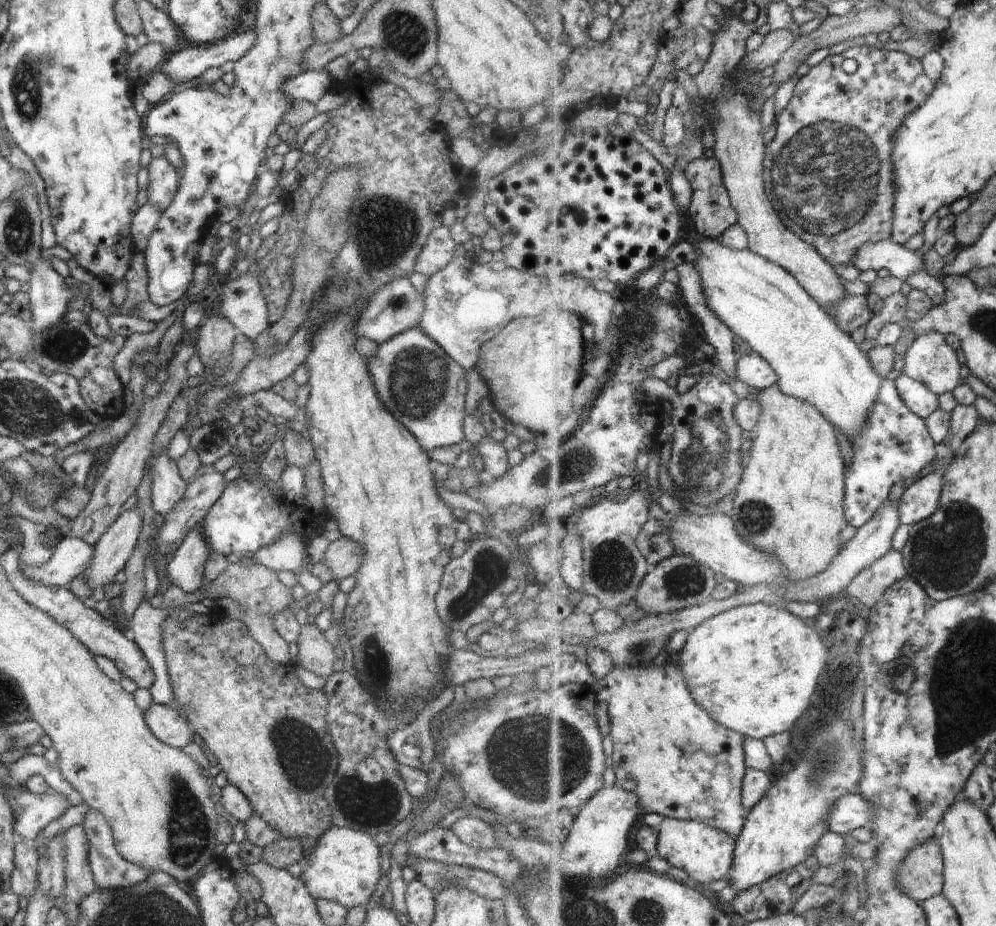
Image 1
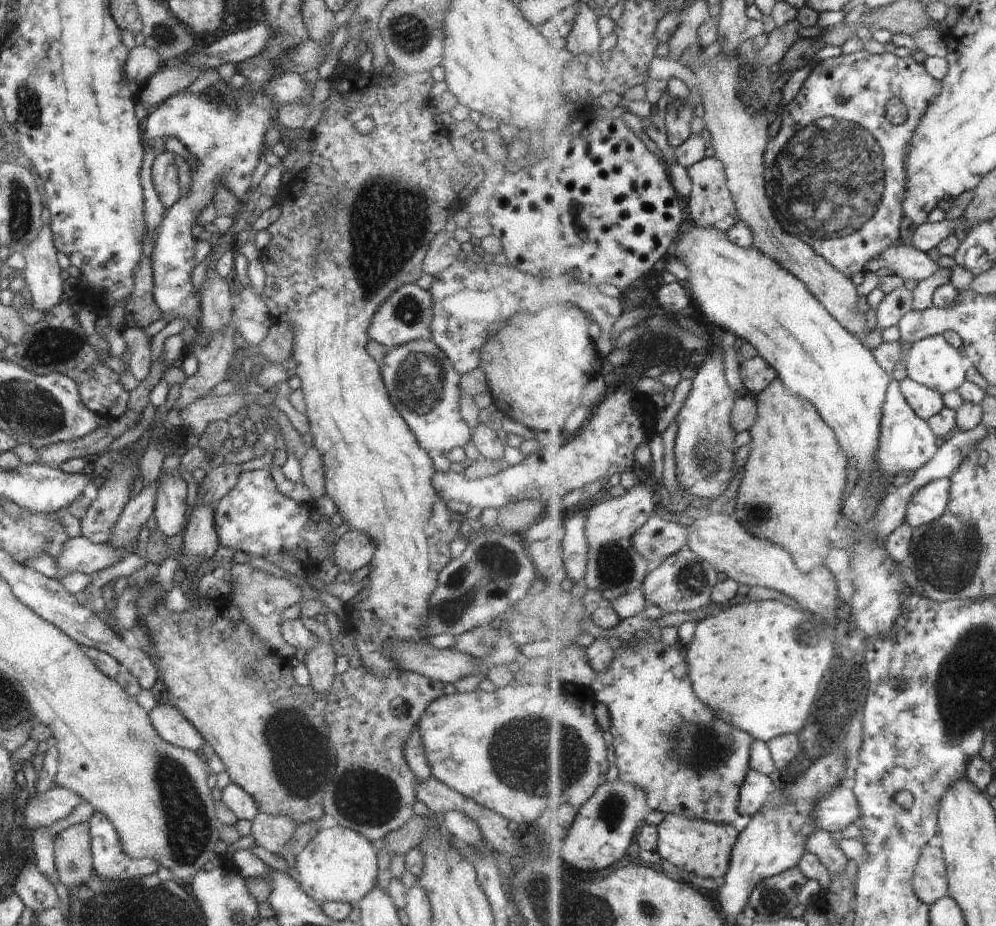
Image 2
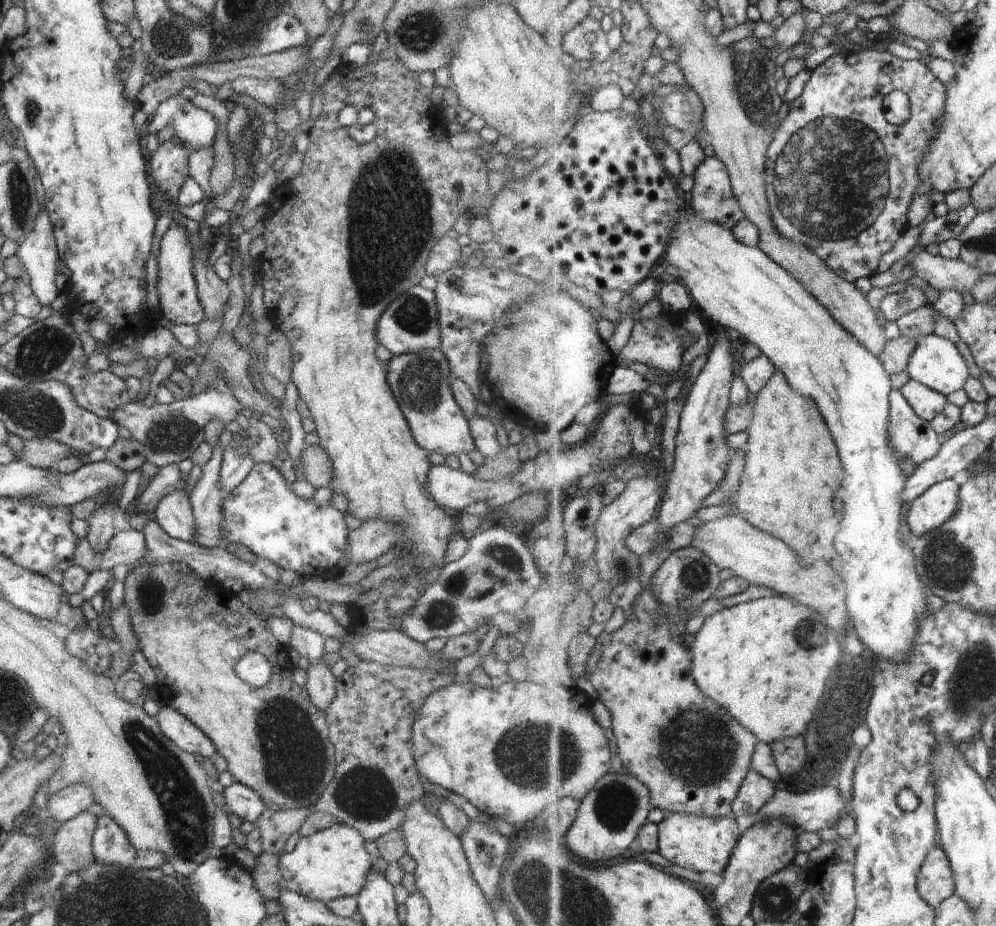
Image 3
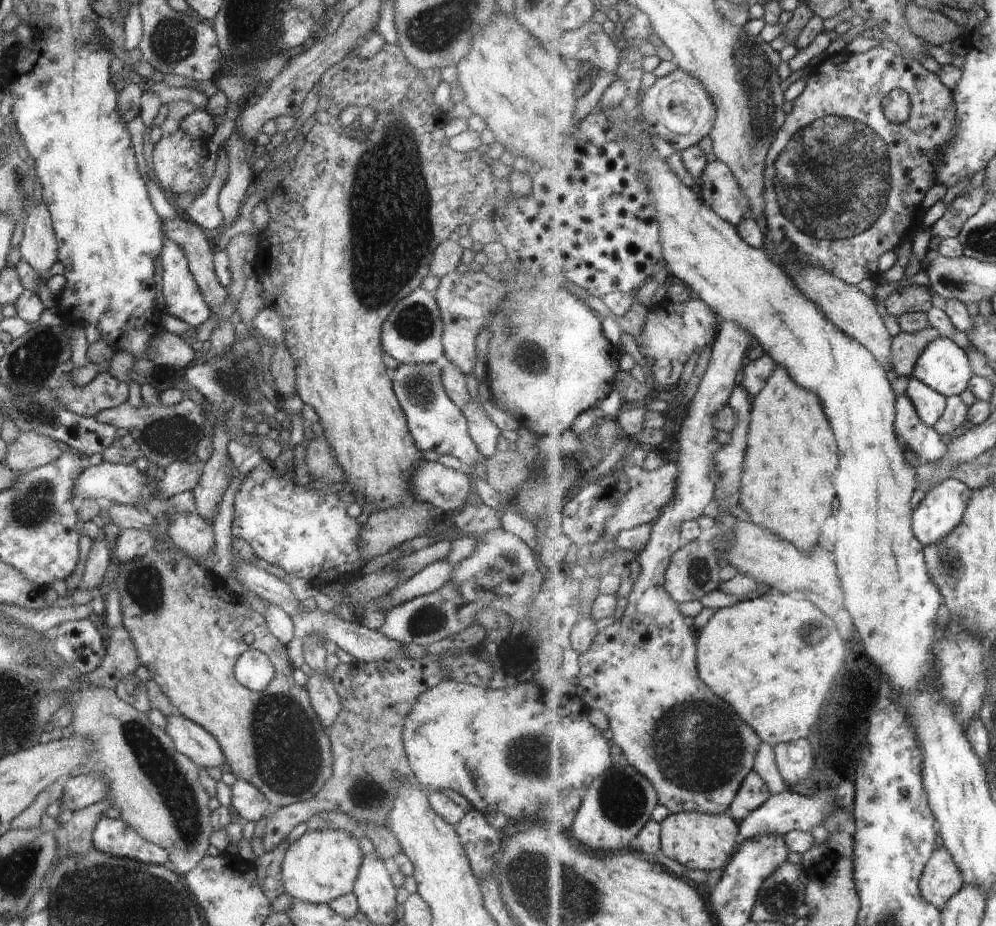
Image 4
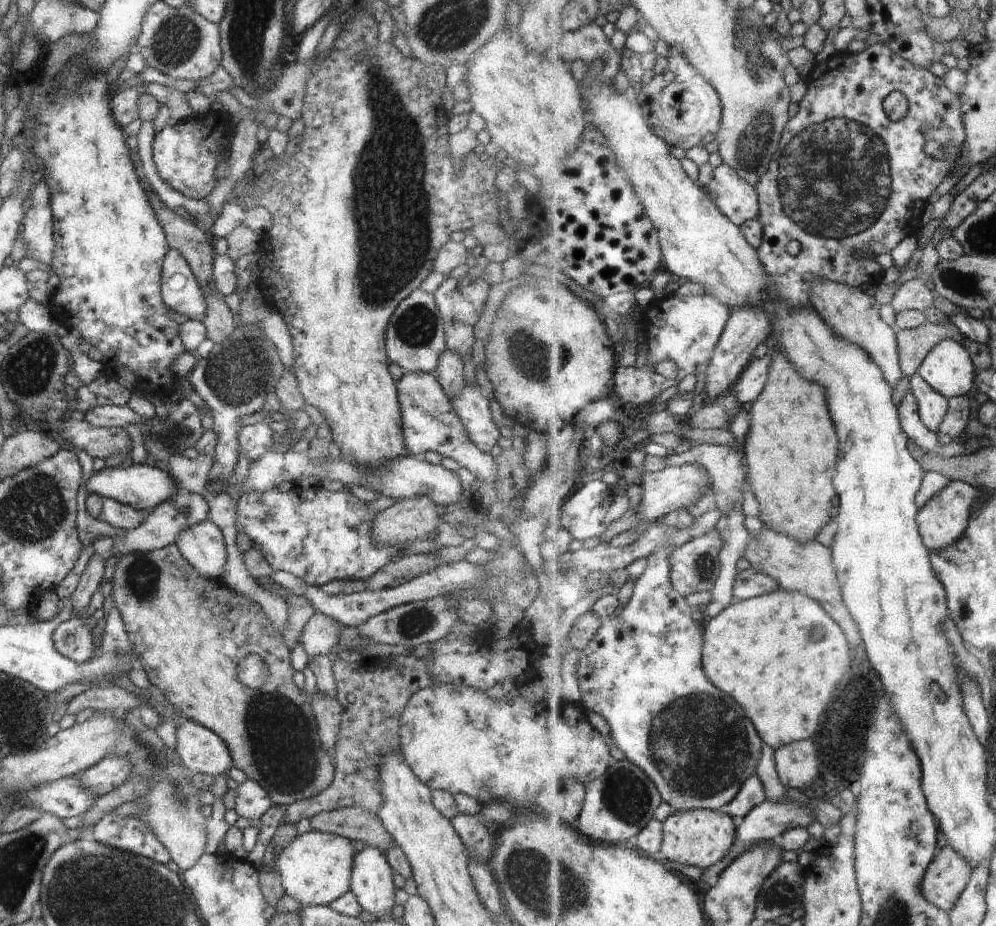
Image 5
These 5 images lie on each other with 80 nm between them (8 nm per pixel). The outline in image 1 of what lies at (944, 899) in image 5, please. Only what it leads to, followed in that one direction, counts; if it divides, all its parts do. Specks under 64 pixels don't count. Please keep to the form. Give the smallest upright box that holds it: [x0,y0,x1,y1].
[897,838,946,904]

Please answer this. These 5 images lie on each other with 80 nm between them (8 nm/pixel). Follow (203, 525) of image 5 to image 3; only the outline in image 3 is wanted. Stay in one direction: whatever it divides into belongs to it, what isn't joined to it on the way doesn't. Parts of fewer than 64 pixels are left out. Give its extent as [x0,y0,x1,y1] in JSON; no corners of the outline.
[155,489,195,544]

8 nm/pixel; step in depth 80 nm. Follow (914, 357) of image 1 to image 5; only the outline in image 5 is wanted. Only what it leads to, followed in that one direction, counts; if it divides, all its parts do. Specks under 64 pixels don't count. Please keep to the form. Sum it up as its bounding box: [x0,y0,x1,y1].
[919,340,976,398]

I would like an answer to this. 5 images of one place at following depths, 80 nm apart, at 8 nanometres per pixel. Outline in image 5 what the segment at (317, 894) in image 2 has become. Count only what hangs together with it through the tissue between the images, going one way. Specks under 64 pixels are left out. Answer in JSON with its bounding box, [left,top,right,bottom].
[276,828,356,905]

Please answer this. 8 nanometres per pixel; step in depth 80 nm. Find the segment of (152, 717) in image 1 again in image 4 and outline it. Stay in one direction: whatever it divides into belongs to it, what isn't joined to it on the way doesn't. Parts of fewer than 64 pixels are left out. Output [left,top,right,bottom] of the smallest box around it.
[164,714,225,772]

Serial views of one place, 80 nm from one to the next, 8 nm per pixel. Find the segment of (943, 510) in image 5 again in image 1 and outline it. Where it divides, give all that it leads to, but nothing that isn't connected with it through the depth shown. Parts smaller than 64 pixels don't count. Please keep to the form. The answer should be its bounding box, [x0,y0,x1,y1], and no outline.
[899,469,945,526]

